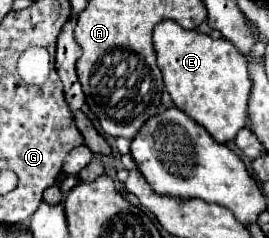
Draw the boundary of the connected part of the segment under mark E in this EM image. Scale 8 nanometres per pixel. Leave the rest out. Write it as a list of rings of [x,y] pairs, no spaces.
[[[163,20],[153,30],[157,66],[175,106],[199,122],[219,144],[235,140],[247,122],[247,100],[251,80],[247,60],[225,38],[213,40],[197,30],[185,30],[173,20]]]

